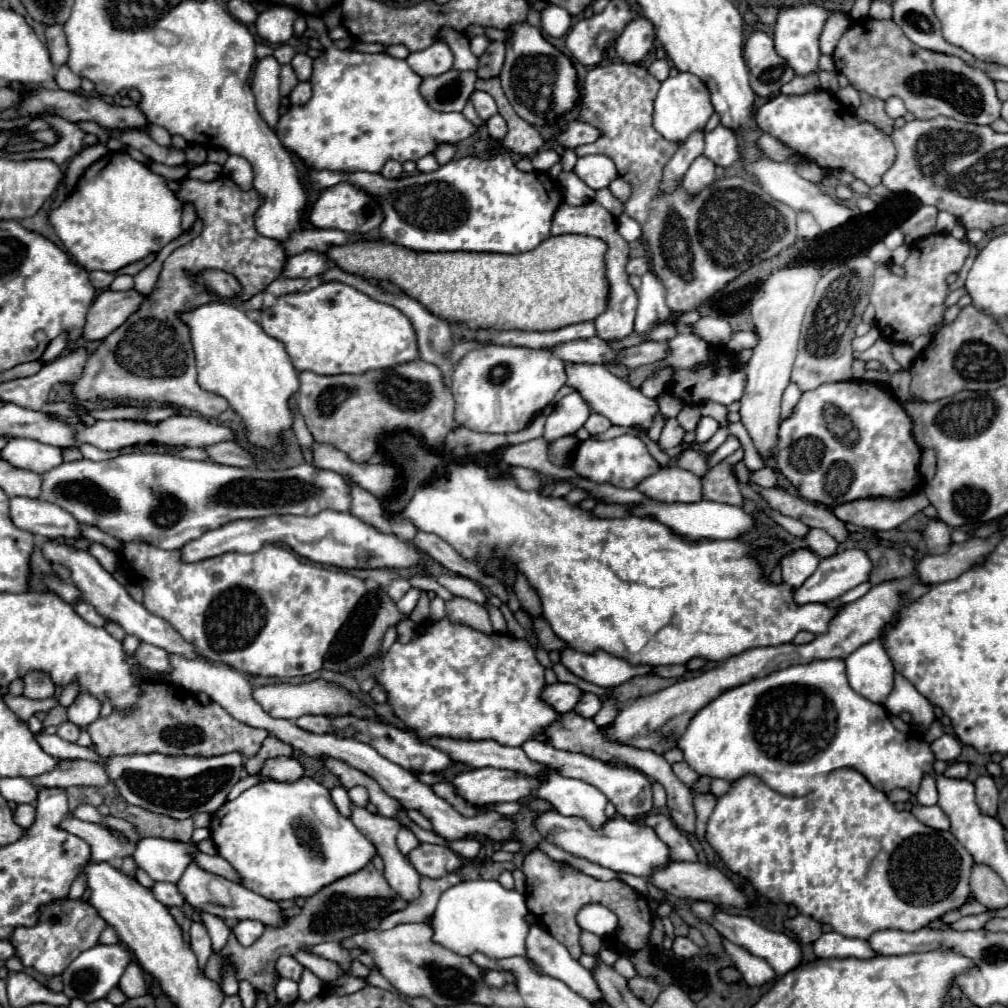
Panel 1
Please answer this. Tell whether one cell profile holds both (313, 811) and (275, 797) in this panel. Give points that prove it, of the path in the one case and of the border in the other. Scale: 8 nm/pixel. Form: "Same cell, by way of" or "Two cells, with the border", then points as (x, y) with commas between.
Same cell, by way of (293, 808)

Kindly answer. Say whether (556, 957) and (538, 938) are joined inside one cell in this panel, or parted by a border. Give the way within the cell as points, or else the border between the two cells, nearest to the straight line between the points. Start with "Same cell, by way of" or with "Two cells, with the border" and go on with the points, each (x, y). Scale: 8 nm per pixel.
Same cell, by way of (557, 956)

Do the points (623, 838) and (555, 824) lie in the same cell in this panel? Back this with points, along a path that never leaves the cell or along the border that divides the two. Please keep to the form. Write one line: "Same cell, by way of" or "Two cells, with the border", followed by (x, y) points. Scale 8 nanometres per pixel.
Same cell, by way of (611, 844), (585, 829)

